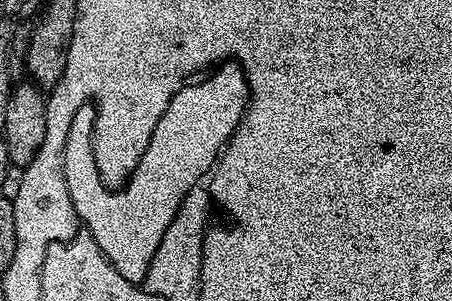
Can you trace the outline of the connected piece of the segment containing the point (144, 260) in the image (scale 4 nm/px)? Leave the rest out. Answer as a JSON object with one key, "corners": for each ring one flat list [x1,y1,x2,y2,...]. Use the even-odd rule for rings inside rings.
{"corners":[[224,61,210,73,184,83,181,90,170,101,165,113,161,114,145,153,141,153,137,169,133,169,133,173,127,178,127,183,119,190,108,188,98,176,92,151,92,131,95,127,94,106,90,102,85,102,81,105,81,109,77,109,77,113,73,113,73,122,69,125,69,137,65,137,63,154,63,176,65,185,69,189,69,201,73,201,73,209,77,213,79,222,93,237,96,247,101,249,101,253,113,265,113,269,117,269,117,273,125,277,125,281,136,285,144,282,146,271,153,261,153,255,157,253,157,247,161,244,165,231,181,209,181,201,185,201,189,189,198,187,204,182,203,174,206,171,208,174,218,163,224,147,231,140,231,134,243,120,243,115,247,111,247,101,250,98,251,91,247,88,243,69,235,61]]}

